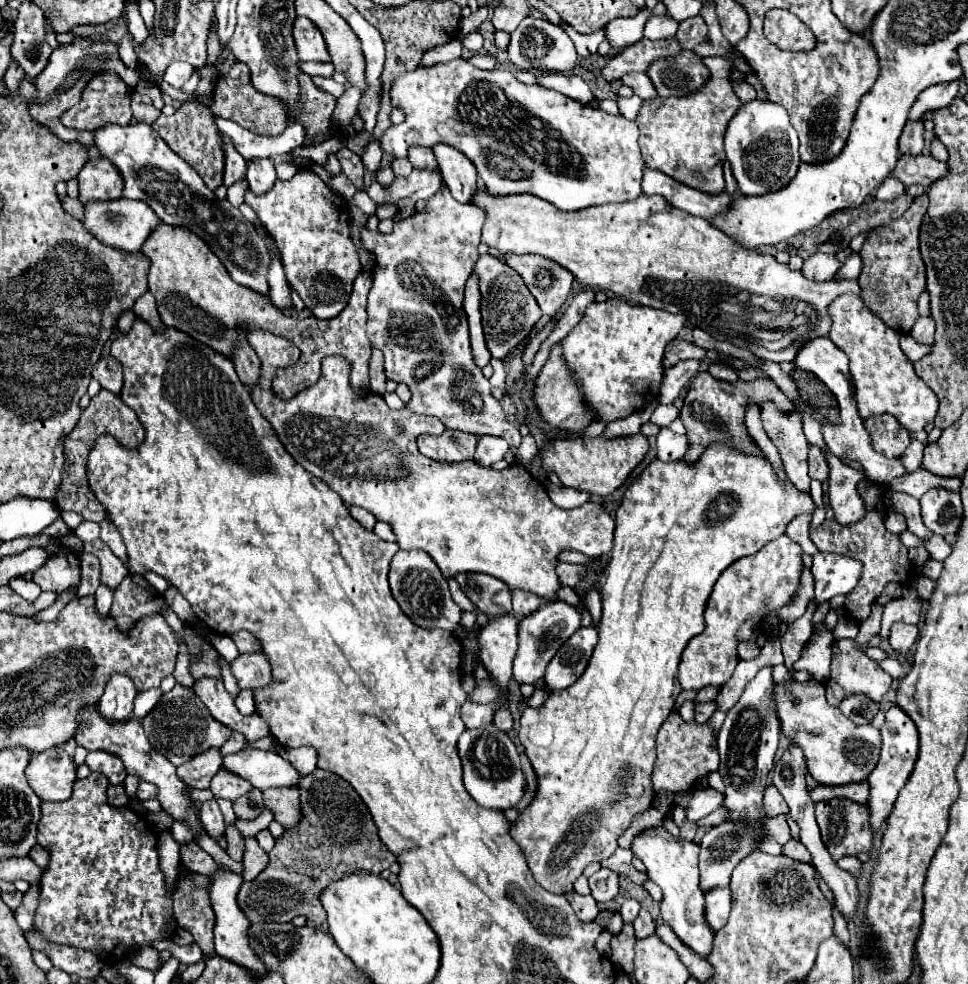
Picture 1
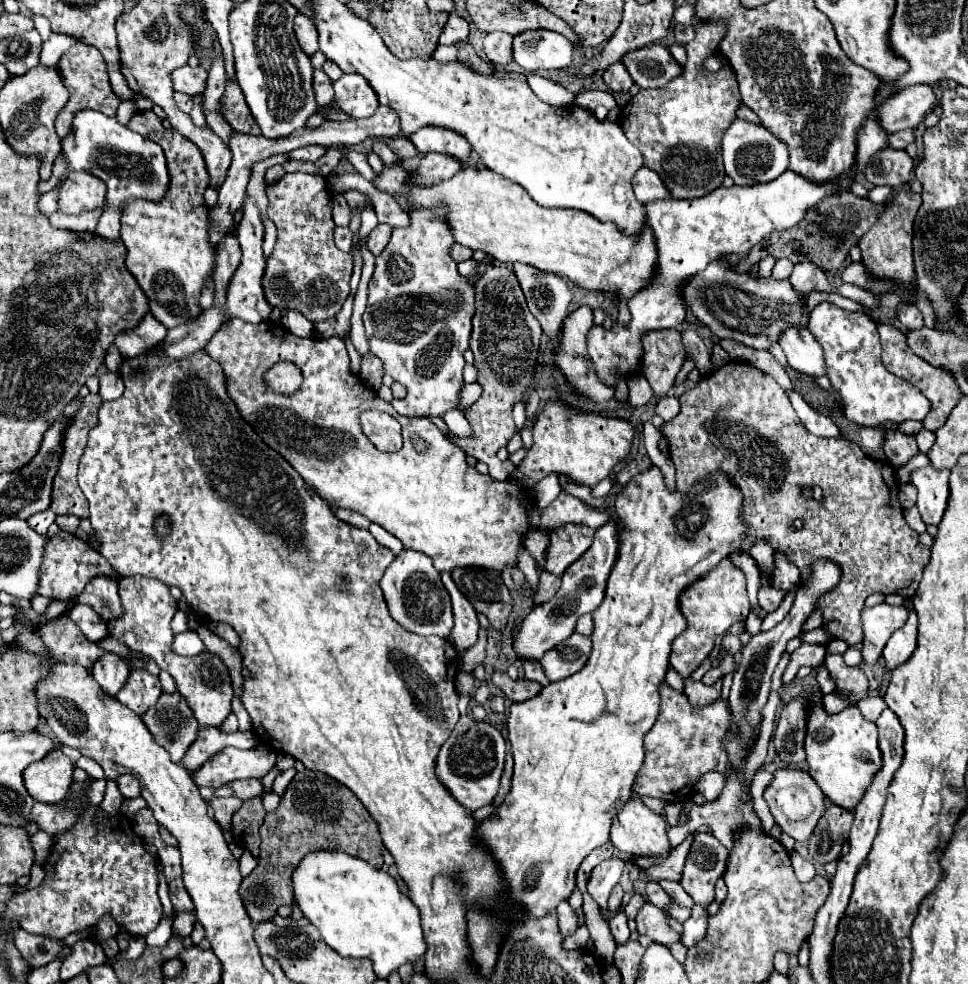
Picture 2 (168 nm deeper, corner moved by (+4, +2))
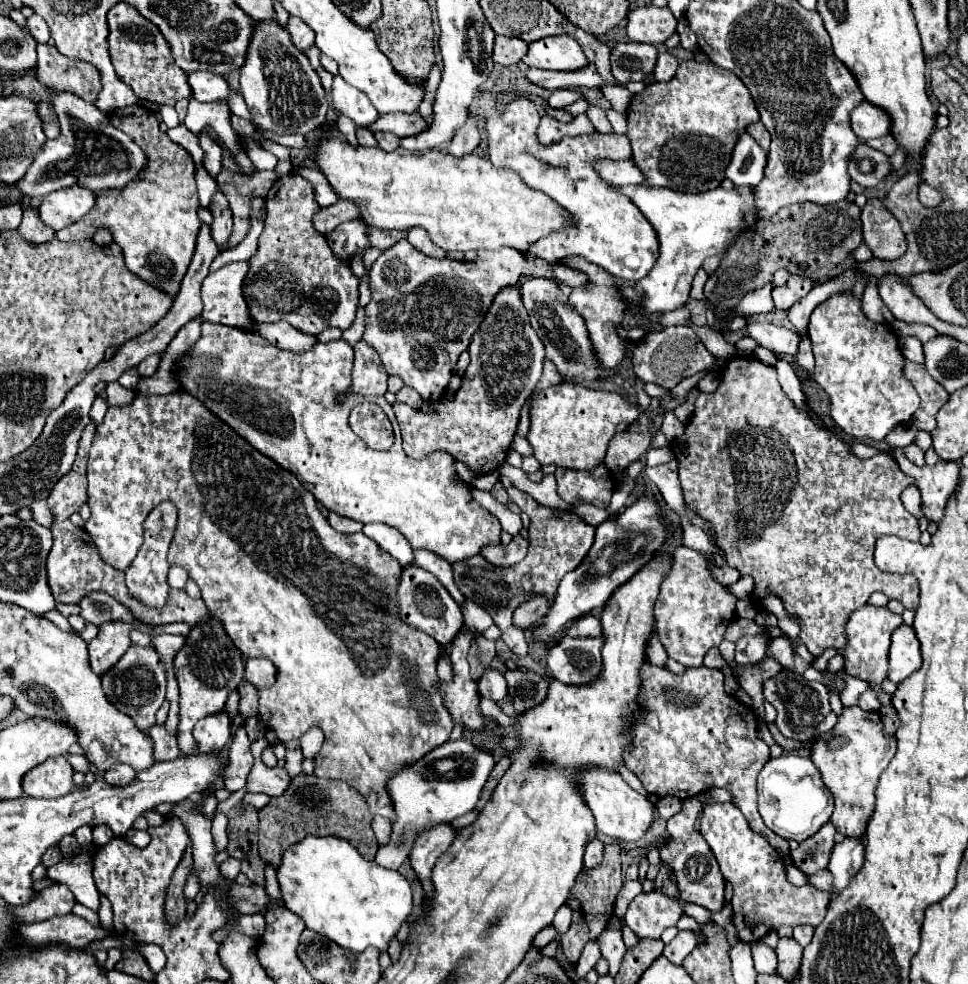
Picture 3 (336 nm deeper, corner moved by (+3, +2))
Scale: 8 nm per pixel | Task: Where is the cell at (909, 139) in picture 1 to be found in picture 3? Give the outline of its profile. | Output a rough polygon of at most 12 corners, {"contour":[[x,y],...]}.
{"contour":[[893,135],[869,139],[867,145],[889,157],[897,151]]}

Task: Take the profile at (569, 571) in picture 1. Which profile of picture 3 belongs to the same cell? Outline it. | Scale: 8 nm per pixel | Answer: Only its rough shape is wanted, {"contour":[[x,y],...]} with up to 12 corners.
{"contour":[[529,595],[513,613],[513,623],[527,629],[549,609],[545,595]]}

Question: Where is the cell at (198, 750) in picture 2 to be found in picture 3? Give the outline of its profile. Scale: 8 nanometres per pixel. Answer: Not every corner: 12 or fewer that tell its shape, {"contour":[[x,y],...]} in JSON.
{"contour":[[227,713],[197,721],[199,753],[221,751],[231,737]]}

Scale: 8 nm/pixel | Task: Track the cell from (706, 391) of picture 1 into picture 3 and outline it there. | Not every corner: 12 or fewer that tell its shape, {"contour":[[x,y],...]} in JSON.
{"contour":[[733,357],[671,451],[727,565],[843,651],[873,563],[919,541],[895,459],[859,459]]}

